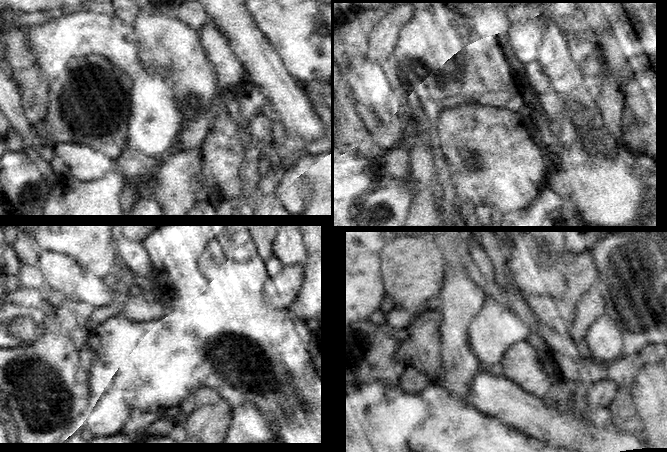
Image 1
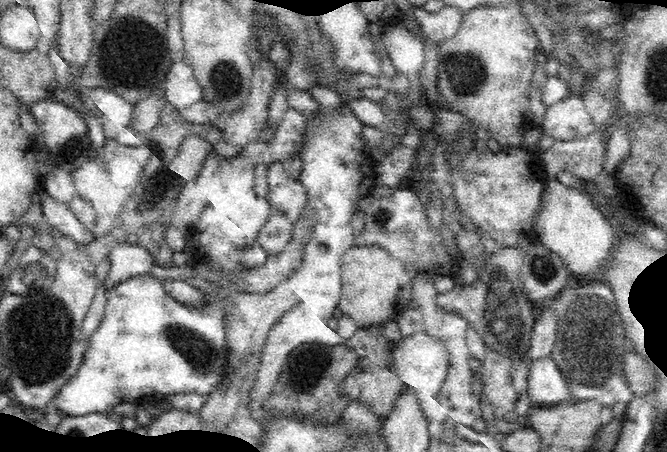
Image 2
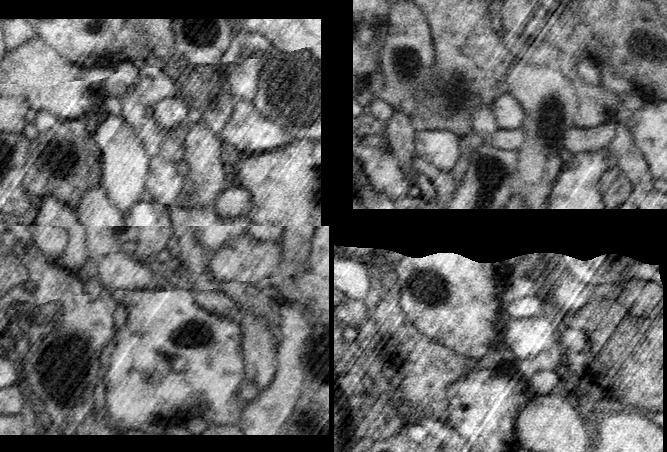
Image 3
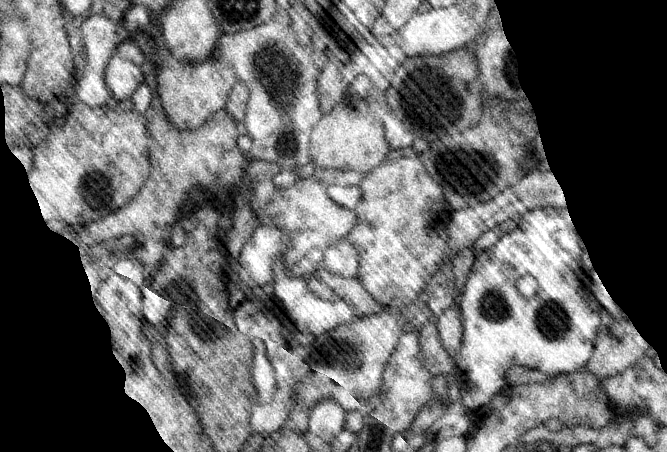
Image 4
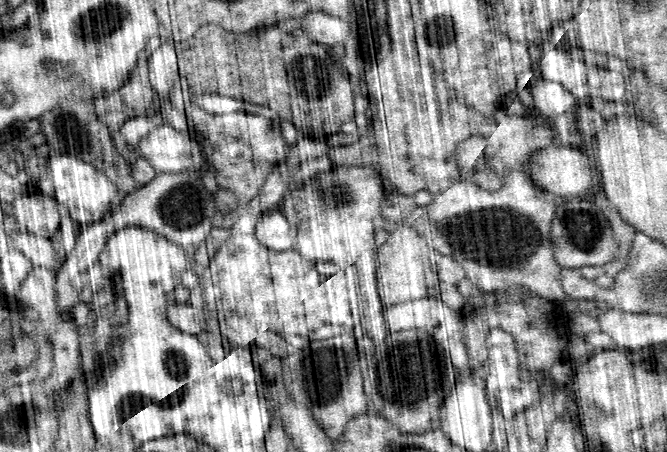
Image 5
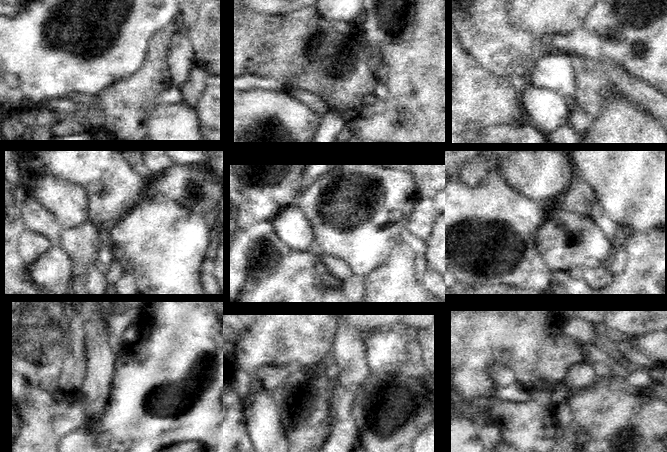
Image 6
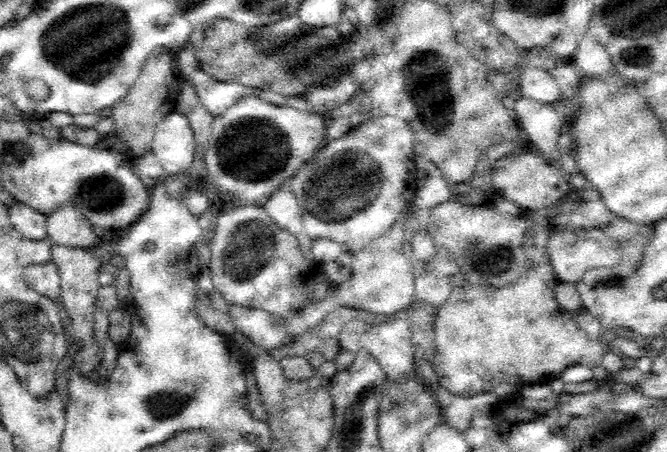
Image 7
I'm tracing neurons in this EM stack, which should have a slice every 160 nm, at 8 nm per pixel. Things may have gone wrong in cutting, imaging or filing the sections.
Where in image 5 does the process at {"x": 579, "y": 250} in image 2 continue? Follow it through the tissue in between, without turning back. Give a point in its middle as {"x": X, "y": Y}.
{"x": 565, "y": 171}

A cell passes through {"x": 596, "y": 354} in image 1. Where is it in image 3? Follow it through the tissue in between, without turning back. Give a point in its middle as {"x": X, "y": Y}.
{"x": 248, "y": 131}

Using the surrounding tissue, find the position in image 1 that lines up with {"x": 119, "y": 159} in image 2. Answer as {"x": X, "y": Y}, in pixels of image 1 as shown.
{"x": 83, "y": 196}

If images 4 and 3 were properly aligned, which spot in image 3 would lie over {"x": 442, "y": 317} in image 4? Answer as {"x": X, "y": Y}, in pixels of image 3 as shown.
{"x": 176, "y": 282}

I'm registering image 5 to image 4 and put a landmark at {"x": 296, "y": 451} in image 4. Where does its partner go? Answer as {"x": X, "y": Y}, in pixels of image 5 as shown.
{"x": 144, "y": 103}

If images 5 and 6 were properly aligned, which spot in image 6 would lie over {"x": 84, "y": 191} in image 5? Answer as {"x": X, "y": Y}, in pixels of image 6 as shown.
{"x": 100, "y": 172}

